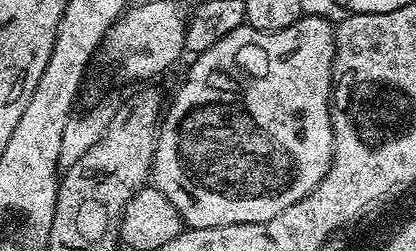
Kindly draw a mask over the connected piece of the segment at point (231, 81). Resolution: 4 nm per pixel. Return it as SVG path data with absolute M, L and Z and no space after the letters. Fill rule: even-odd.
M303 16L296 24L283 30L257 30L245 24L238 26L224 37L218 38L203 54L193 59L186 83L178 90L174 103L165 111L154 143L154 165L152 184L172 204L183 223L189 229L212 228L245 222L267 222L286 206L300 197L300 191L321 180L334 158L334 137L330 127L330 99L332 97L332 75L334 72L334 26L326 18Z

